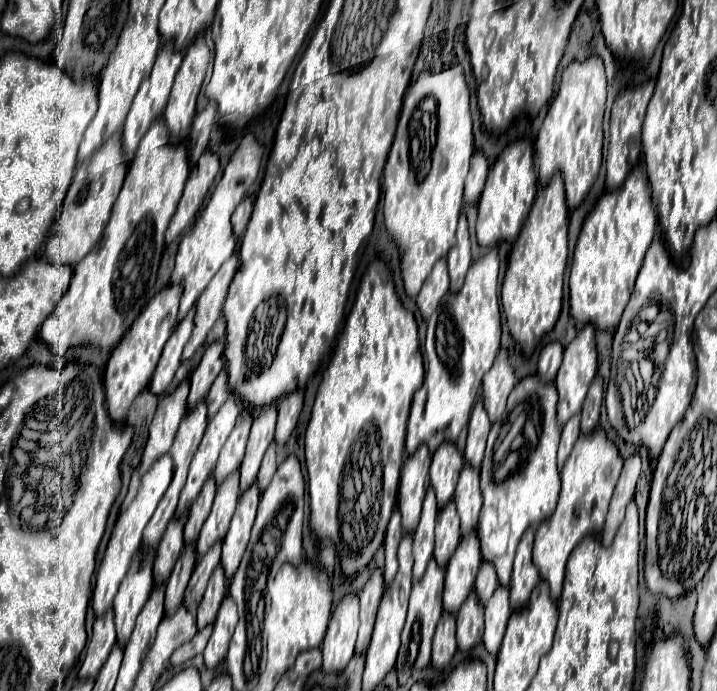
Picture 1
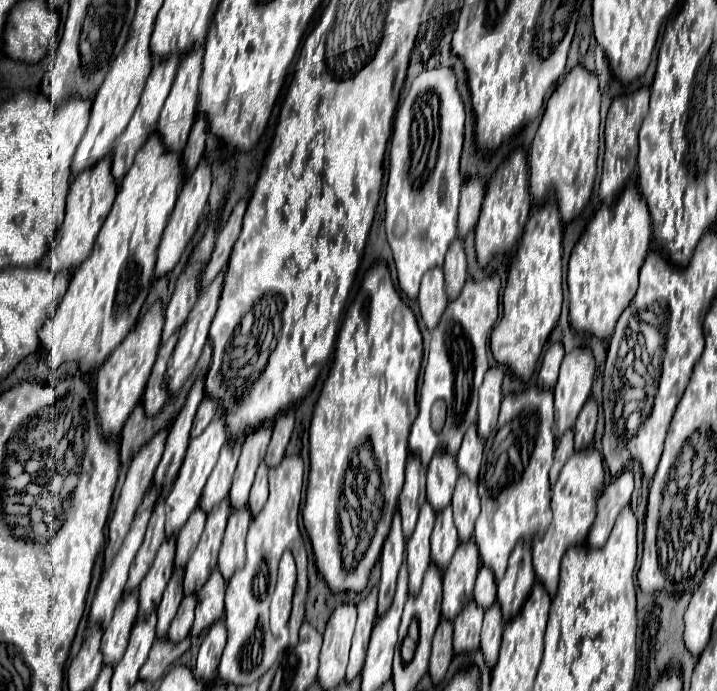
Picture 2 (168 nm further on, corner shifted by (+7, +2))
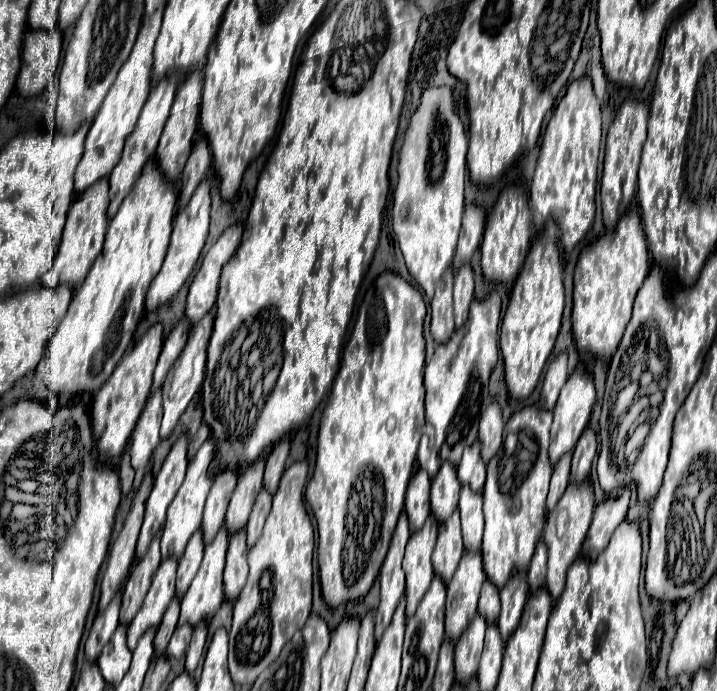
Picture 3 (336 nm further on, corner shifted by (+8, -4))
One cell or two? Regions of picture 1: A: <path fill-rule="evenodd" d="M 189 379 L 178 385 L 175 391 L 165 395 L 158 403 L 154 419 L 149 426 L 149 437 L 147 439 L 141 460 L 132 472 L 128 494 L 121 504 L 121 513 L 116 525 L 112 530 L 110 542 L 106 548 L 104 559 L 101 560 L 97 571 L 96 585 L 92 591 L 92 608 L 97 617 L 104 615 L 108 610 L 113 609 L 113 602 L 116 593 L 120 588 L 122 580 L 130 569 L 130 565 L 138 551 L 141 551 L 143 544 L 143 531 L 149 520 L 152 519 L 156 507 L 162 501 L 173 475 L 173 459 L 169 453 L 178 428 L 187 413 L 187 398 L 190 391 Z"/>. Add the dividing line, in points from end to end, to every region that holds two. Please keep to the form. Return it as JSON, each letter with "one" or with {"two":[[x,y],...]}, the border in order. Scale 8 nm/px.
{"A":{"two":[[168,453],[162,455],[145,472],[135,495],[121,511]]}}

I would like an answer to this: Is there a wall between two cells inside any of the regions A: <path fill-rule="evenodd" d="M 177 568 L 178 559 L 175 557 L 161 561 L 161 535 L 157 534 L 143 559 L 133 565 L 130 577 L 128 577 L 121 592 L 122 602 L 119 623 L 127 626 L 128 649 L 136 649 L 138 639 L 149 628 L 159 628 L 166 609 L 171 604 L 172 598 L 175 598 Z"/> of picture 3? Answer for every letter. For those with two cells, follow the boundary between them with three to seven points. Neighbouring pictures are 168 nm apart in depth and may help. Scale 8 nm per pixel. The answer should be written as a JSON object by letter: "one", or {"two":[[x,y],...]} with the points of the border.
{"A":{"two":[[161,561],[153,572],[147,594],[127,627]]}}

